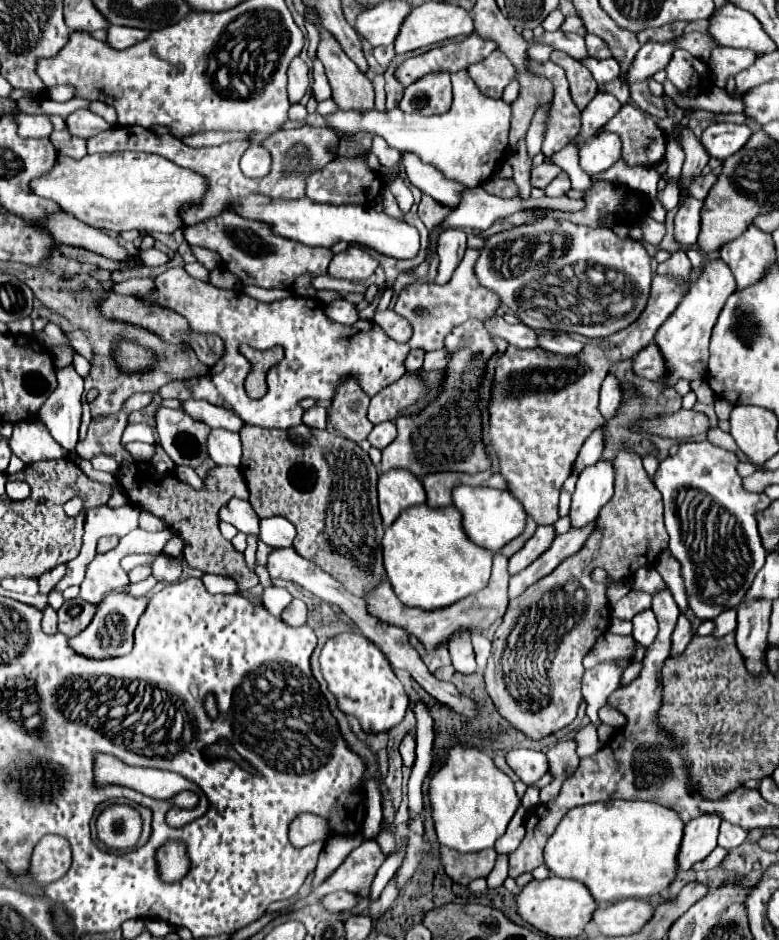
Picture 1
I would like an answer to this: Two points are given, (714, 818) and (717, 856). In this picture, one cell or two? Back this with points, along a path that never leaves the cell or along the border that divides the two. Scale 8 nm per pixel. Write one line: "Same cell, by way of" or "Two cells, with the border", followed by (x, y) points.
Two cells, with the border (693, 868), (693, 865), (695, 863), (698, 863), (699, 861), (703, 861), (703, 859), (706, 859), (718, 846)

